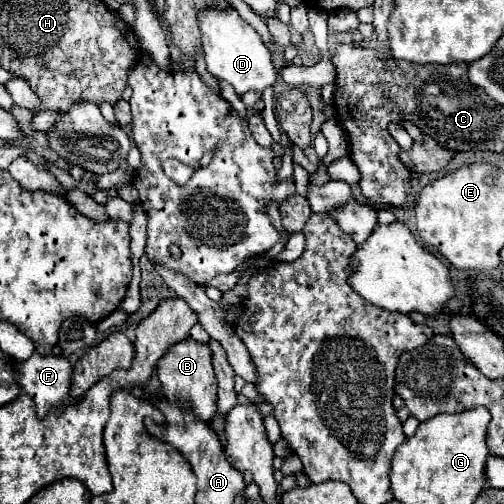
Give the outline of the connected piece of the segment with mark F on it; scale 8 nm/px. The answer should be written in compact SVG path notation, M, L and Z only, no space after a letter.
M34 352L32 358L16 362L16 382L34 400L38 418L44 418L52 406L74 402L68 394L70 376L72 366L64 356L40 356Z

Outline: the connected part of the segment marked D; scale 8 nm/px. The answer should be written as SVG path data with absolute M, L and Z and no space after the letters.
M200 8L198 10L198 26L202 32L202 48L206 52L208 72L228 84L242 96L248 90L264 90L276 82L276 70L272 64L270 50L262 42L260 34L244 22L234 8Z

